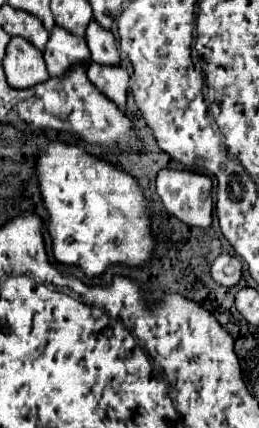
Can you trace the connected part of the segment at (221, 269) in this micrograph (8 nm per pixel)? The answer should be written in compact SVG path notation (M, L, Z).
M221 254L221 256L217 256L217 260L211 266L211 276L215 282L231 288L231 286L237 286L237 282L241 280L241 266L243 266L243 262L239 258Z

